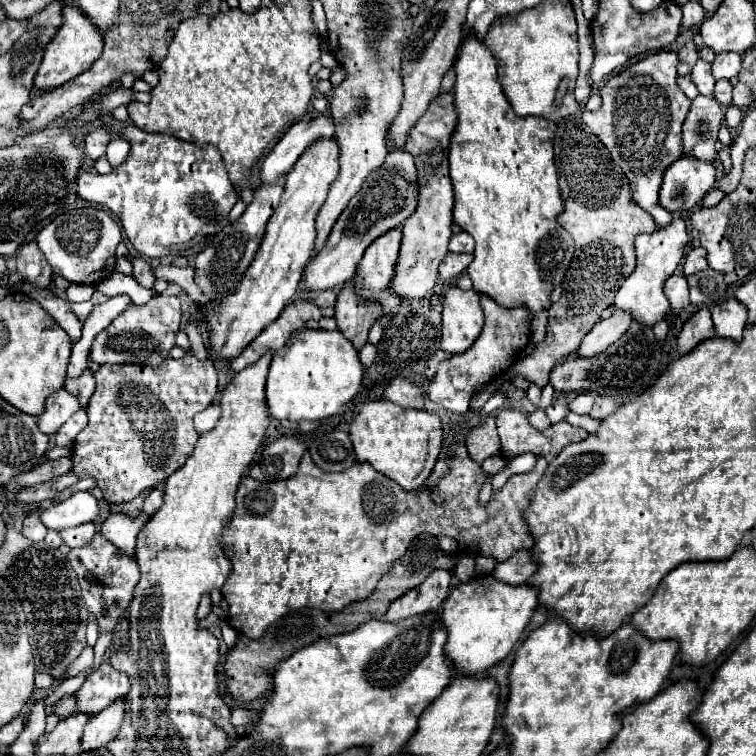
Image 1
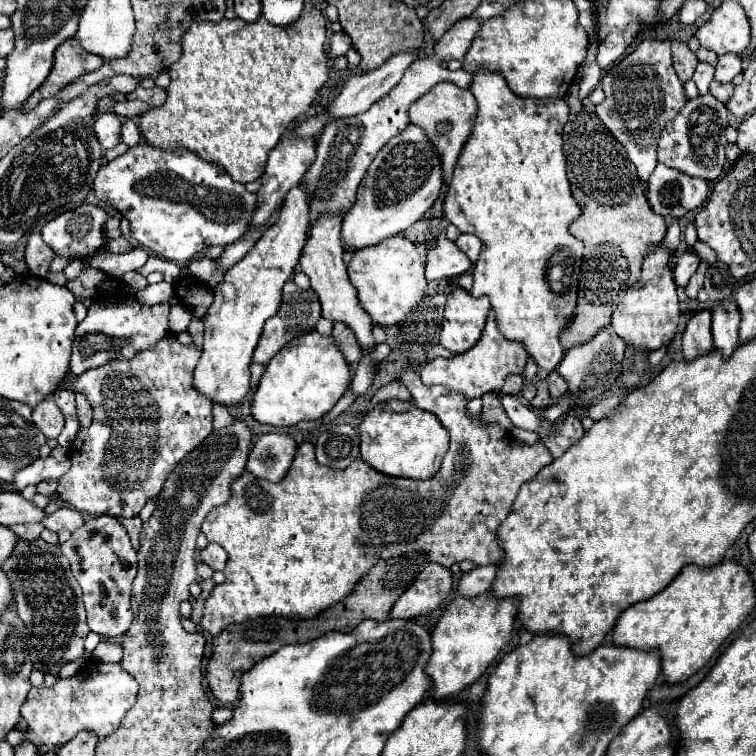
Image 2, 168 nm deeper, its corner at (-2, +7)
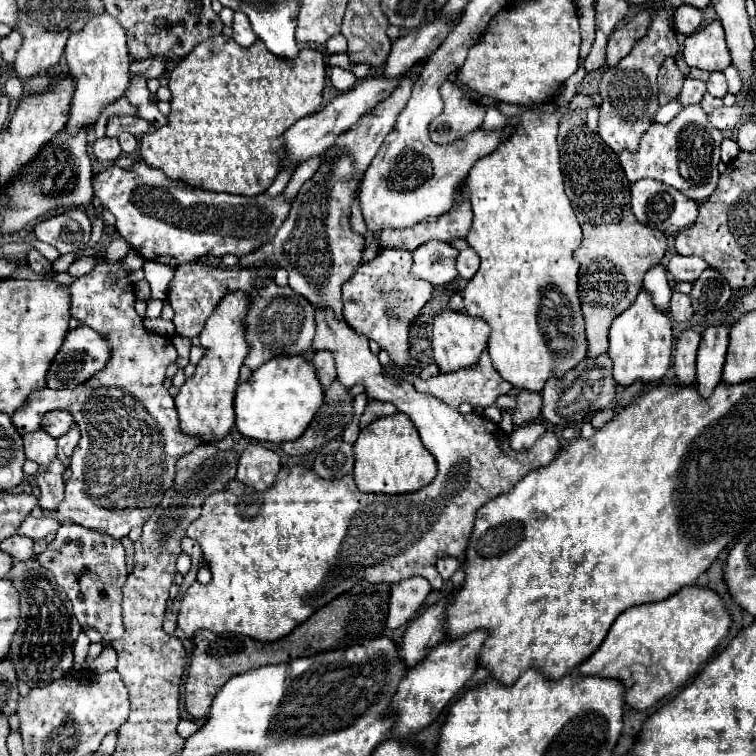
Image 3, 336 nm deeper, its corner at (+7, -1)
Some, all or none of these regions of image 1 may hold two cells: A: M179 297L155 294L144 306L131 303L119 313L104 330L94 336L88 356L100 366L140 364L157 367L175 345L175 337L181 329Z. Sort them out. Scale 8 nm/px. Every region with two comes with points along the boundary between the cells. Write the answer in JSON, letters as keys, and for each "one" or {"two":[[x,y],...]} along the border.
{"A":"one"}

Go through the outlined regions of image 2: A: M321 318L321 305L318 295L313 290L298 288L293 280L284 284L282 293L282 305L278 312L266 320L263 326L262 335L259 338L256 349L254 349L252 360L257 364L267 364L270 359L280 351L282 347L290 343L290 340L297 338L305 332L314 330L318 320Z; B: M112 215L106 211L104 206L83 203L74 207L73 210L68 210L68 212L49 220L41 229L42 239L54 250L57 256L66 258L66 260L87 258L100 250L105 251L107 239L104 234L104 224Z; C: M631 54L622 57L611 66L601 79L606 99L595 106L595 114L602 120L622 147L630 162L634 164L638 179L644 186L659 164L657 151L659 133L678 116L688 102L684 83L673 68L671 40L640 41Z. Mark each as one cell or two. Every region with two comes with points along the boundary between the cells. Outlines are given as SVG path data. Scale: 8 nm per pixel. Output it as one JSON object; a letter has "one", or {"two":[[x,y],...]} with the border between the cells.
{"A":"one","B":"one","C":"one"}

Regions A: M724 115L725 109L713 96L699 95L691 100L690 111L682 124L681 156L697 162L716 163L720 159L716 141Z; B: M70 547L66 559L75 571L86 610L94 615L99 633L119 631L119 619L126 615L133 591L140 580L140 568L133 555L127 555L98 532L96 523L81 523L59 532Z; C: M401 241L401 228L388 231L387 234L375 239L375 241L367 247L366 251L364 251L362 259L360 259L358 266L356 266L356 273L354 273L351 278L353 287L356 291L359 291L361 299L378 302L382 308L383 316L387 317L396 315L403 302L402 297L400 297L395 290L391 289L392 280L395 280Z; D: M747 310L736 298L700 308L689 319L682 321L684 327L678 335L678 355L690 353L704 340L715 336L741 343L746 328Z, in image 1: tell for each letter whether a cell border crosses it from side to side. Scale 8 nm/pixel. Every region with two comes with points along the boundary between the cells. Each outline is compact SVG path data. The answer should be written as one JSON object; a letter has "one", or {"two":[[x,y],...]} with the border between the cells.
{"A":"one","B":{"two":[[97,530],[82,546],[70,548]]},"C":"one","D":{"two":[[708,307],[712,321],[715,335]]}}

